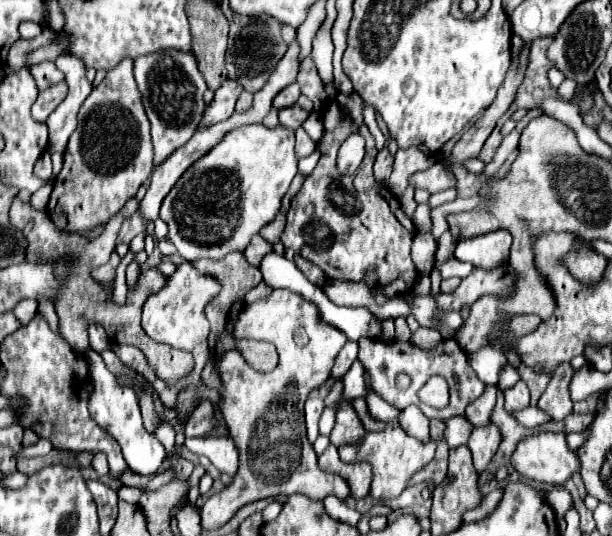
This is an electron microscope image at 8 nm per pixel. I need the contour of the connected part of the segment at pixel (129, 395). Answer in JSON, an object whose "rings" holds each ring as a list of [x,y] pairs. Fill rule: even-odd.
{"rings":[[[86,349],[84,357],[88,359],[90,375],[92,375],[92,383],[94,383],[92,395],[88,397],[88,411],[90,411],[92,419],[120,443],[124,461],[128,463],[130,469],[134,469],[136,473],[142,473],[142,475],[156,473],[162,465],[162,459],[164,459],[164,447],[160,445],[160,441],[152,433],[148,433],[144,429],[136,391],[132,387],[120,383],[118,377],[108,371],[100,353],[96,353],[94,349]]]}

